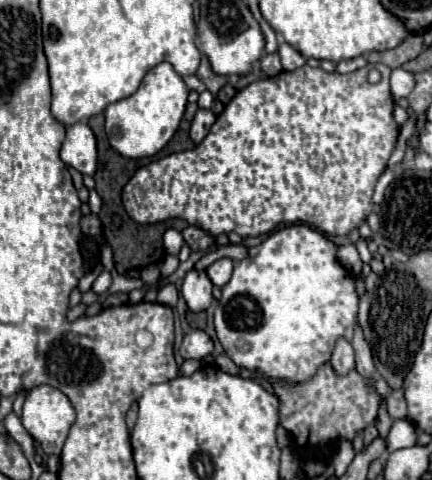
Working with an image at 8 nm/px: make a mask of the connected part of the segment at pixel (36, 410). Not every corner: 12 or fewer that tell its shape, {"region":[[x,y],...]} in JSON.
{"region":[[37,386],[21,420],[47,456],[59,456],[75,422],[69,398]]}

